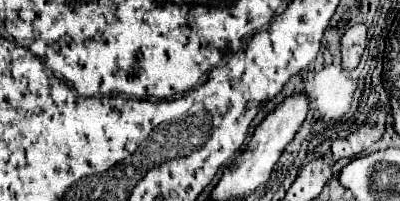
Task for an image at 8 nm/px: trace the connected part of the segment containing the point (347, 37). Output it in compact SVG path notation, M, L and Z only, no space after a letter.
M357 23L349 27L341 39L341 65L345 71L351 71L359 65L363 49L367 45L367 27Z

